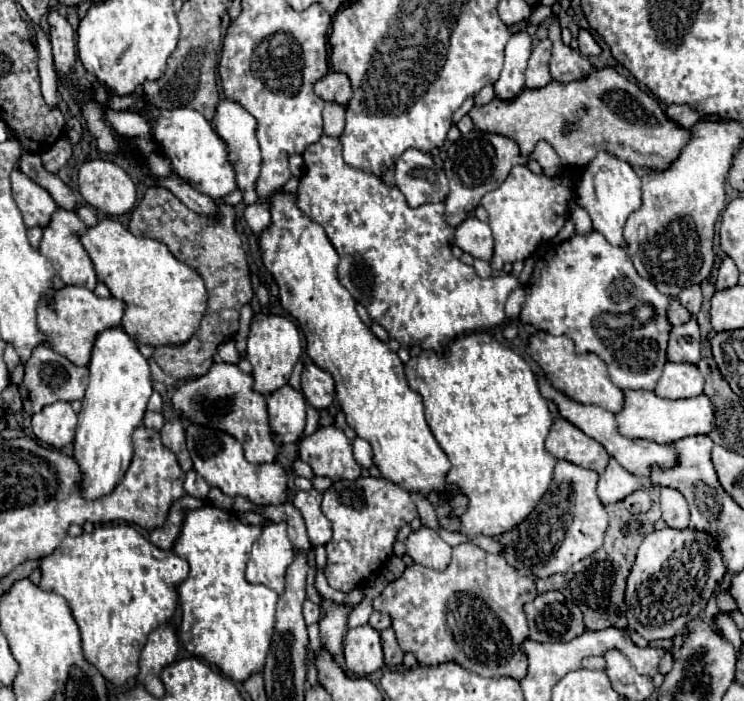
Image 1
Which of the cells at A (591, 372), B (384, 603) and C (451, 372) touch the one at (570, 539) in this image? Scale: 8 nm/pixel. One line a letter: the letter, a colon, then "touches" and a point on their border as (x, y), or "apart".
A: apart
B: touches (515, 568)
C: touches (536, 503)

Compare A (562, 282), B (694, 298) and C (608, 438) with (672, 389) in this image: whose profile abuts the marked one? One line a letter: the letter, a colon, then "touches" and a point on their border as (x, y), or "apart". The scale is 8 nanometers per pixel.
A: touches (660, 375)
B: apart
C: apart

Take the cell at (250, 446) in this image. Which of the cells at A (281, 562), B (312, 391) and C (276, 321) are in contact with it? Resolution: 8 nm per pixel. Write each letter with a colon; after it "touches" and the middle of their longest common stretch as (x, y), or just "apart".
A: apart
B: apart
C: touches (252, 387)

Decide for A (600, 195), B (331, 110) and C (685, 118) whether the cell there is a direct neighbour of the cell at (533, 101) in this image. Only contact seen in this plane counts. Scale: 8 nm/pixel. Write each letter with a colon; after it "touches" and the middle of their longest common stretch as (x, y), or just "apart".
A: touches (610, 154)
B: apart
C: touches (672, 120)

